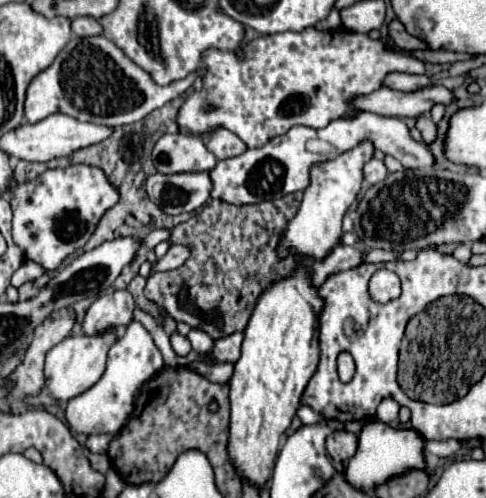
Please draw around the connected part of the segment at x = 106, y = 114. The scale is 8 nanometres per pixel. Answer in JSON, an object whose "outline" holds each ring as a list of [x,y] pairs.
{"outline":[[[71,36],[67,46],[57,54],[51,66],[41,70],[29,84],[25,94],[25,118],[35,124],[55,112],[69,114],[81,122],[93,122],[103,126],[123,126],[143,120],[149,112],[161,108],[169,100],[181,96],[193,86],[197,78],[205,76],[205,68],[191,72],[187,78],[159,86],[153,78],[131,62],[111,40],[105,36]]]}

